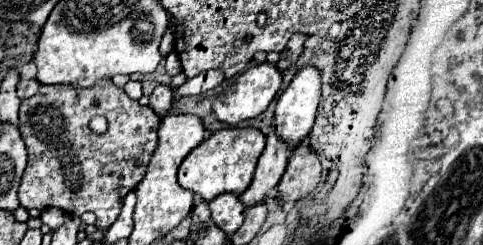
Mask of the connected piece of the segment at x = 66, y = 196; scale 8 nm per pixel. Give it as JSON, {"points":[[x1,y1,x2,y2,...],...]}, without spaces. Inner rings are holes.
{"points":[[97,80,93,88,77,88,75,84,43,84,35,96,31,96,29,100,21,100,19,108,19,130,29,152,29,162,19,184,19,204,27,210,45,210,47,206,61,208,78,217,84,212,95,212,97,226,109,228,121,212,117,188,137,186,137,180,143,178,147,162,157,148,159,124,161,118,151,110,151,106,141,106,111,80],[99,114,107,118,105,134,95,134,89,128,91,118]]}

